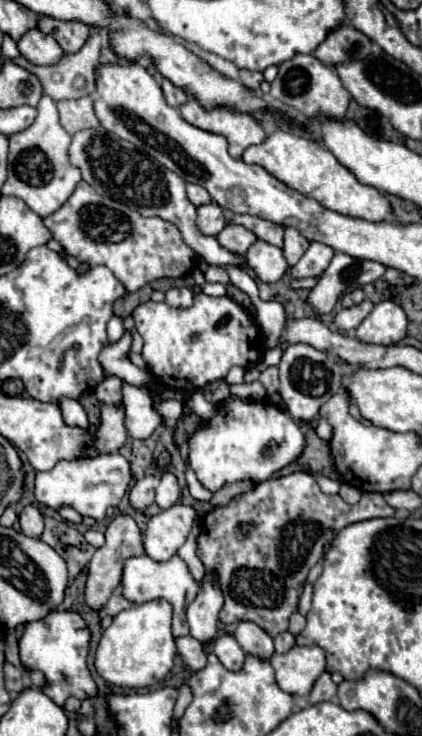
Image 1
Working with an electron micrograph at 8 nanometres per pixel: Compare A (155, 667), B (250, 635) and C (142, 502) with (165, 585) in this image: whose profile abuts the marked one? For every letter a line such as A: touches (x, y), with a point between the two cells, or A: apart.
A: touches (170, 605)
B: apart
C: apart

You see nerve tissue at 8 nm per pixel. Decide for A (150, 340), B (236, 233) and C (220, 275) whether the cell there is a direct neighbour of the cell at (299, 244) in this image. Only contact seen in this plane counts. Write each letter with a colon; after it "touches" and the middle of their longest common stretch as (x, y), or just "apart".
A: apart
B: apart
C: apart

